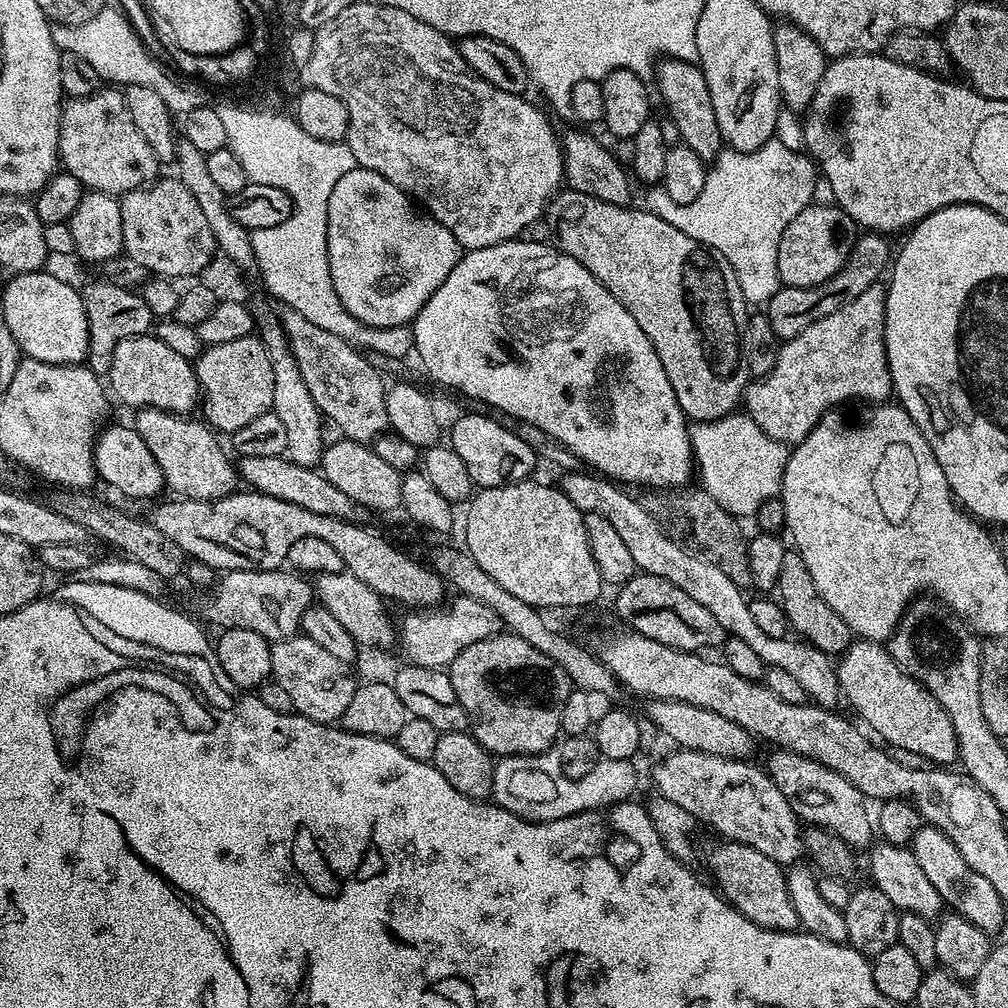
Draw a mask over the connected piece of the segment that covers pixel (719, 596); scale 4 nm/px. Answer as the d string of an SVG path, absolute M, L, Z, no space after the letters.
M588 470L564 472L561 477L558 481L560 492L566 494L566 498L570 498L570 502L574 502L574 506L578 506L580 512L602 514L602 518L606 518L606 522L610 522L610 526L618 530L622 542L626 542L626 547L641 573L657 575L658 578L672 582L687 597L694 598L699 605L710 610L725 628L727 635L736 636L742 642L747 642L768 668L786 670L791 677L796 678L811 703L830 709L835 709L836 703L841 703L842 691L836 677L833 657L827 656L813 644L799 638L770 638L770 634L766 634L754 622L745 589L730 582L730 578L726 578L726 574L722 574L718 566L690 554L682 546L675 544L658 526L658 522L654 522L654 518L644 508L643 503L628 493L631 491Z

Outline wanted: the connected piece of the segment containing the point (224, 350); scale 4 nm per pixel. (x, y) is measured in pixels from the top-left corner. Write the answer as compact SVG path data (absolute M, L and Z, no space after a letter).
M253 334L246 338L237 338L234 342L222 342L205 347L200 353L200 357L194 361L196 377L200 383L200 394L202 397L202 409L204 408L203 419L217 433L225 432L231 434L242 430L242 426L247 426L249 422L254 422L254 418L259 418L261 414L272 411L274 402L274 369L270 367L270 354L268 347L260 340L260 337Z

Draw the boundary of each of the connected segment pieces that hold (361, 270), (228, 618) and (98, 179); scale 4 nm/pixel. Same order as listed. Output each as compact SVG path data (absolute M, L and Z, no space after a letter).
M357 166L346 174L342 174L342 178L338 178L338 183L334 185L334 191L330 194L326 218L328 219L326 246L328 247L330 278L334 282L334 290L342 302L342 306L346 306L346 310L350 314L354 314L354 318L358 318L358 322L371 328L398 328L411 325L422 310L422 306L426 306L426 302L430 302L430 294L434 294L434 290L438 290L438 286L442 286L442 282L446 282L446 274L450 274L450 270L454 270L454 266L458 266L462 255L458 238L454 238L454 234L450 234L450 230L446 230L446 226L442 226L442 222L438 222L433 216L421 210L412 197L407 196L402 190L398 190L398 186L394 186L394 182L386 182L386 178L382 178L382 174L369 168Z
M292 570L225 572L215 581L210 592L212 597L209 598L204 612L212 624L254 630L270 642L285 640L301 631L300 619L307 608L314 604L313 585L309 581L307 584L303 579L307 580Z
M104 86L91 96L73 96L60 109L59 163L74 174L85 189L105 192L117 198L157 179L158 161L150 142L142 138L138 126L124 105L119 87Z

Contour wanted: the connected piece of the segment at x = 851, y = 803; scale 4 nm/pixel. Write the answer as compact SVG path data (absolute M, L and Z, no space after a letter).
M776 750L773 753L766 763L766 771L778 790L782 790L786 802L790 802L796 817L805 825L825 828L838 834L854 850L867 849L873 843L874 816L868 813L869 801L858 790L858 786L846 782L842 774L796 752Z

